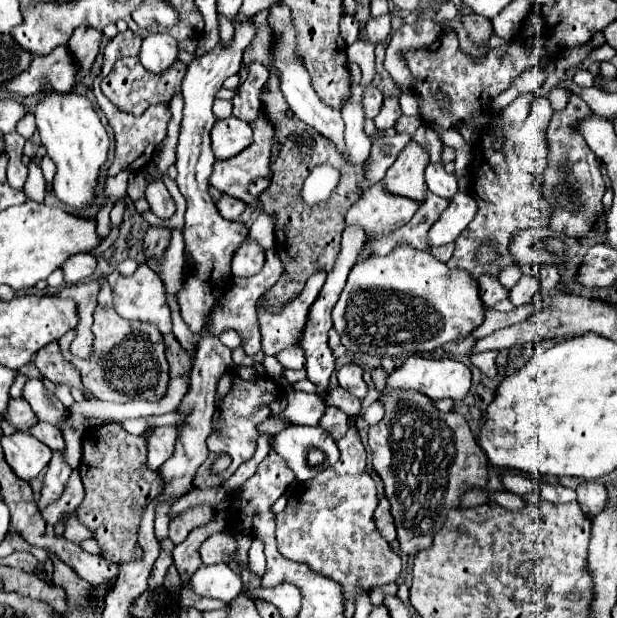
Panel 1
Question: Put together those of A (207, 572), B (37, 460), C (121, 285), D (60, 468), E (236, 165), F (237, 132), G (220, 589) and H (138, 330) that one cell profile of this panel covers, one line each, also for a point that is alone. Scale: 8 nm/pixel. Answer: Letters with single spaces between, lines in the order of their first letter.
A G
B
C
D
E
F
H

